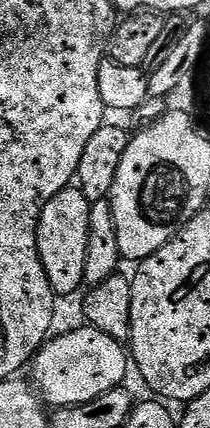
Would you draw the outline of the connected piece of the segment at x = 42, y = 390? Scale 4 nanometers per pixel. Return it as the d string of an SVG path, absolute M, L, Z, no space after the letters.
M82 328L60 337L52 336L33 358L33 385L48 406L89 403L89 399L97 399L97 395L105 395L105 391L113 391L126 382L123 380L127 377L127 365L129 369L129 353L124 342L111 338L104 331Z

